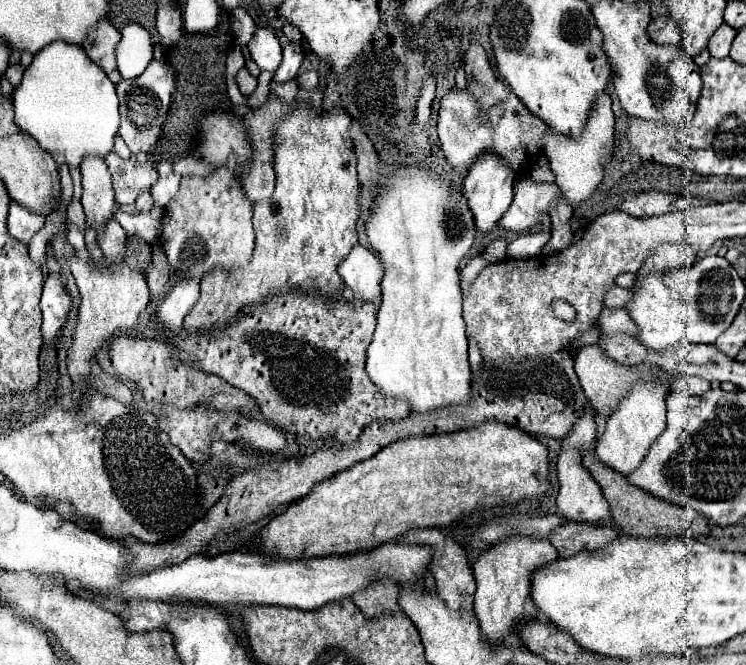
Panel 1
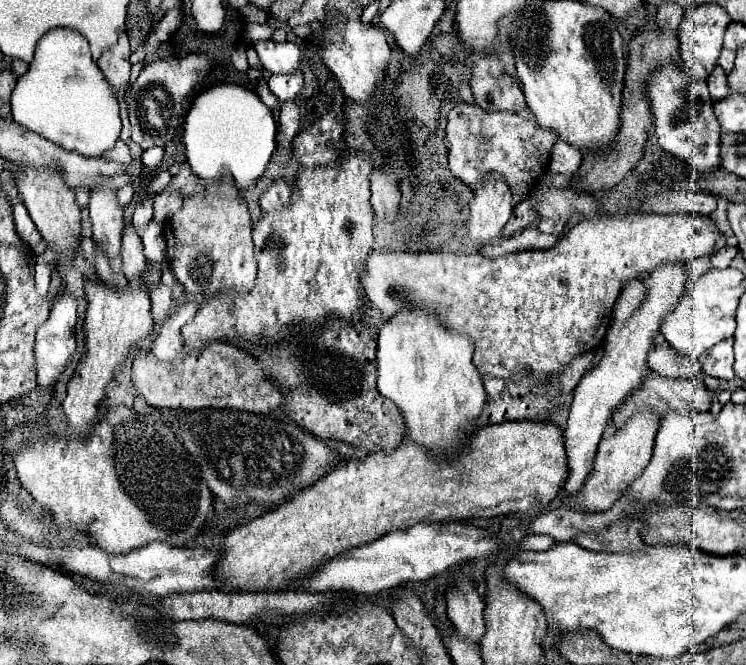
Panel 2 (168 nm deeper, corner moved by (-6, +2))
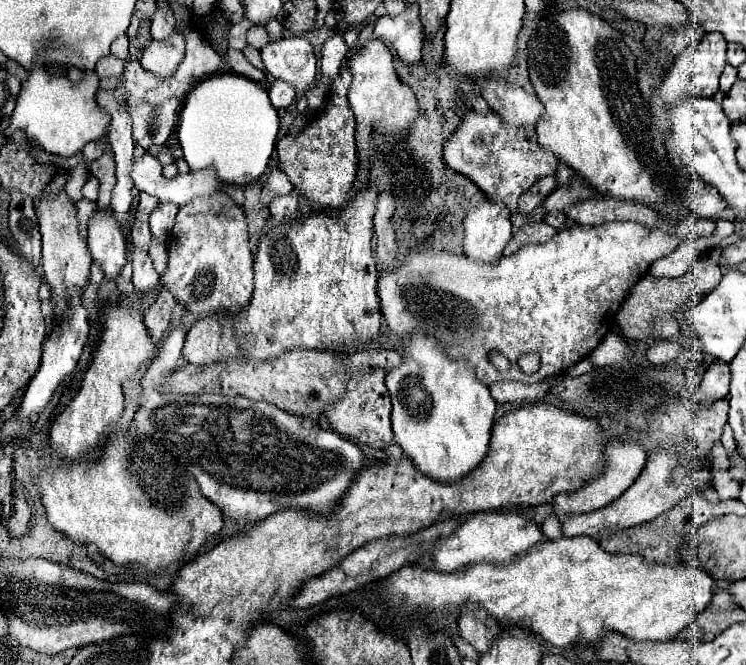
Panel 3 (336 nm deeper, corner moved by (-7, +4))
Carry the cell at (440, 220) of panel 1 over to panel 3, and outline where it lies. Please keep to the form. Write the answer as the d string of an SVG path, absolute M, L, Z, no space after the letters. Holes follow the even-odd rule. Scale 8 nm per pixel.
M413 334L403 340L403 364L387 374L385 384L393 400L391 426L393 440L403 448L409 460L431 480L453 482L461 480L473 468L481 464L489 450L491 428L495 420L495 400L489 388L477 380L473 368L465 360L451 360L445 352L445 346L439 344L433 336Z

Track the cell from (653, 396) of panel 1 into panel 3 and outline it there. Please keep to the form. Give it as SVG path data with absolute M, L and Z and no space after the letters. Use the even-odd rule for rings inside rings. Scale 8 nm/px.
M609 442L605 448L607 454L607 466L605 472L599 474L595 480L591 480L587 486L571 492L571 494L559 494L553 498L553 508L555 512L561 512L559 516L571 516L571 514L583 514L583 512L593 512L599 510L613 500L617 500L641 474L645 462L647 462L647 452L641 446L635 444L625 444L625 442Z

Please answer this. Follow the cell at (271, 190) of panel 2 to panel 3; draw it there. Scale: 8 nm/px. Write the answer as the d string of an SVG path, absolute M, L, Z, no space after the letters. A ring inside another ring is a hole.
M287 194L287 196L277 196L271 204L269 204L269 210L271 210L271 216L277 218L277 220L283 220L287 216L295 216L297 210L299 210L299 204L297 204L297 198Z

